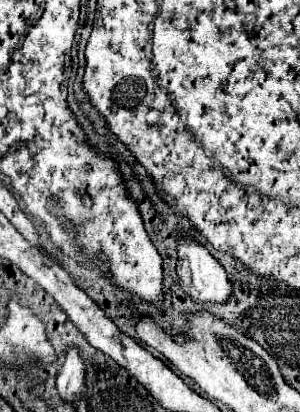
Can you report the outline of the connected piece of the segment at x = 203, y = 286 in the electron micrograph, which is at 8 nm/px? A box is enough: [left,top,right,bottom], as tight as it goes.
[176,240,232,304]

